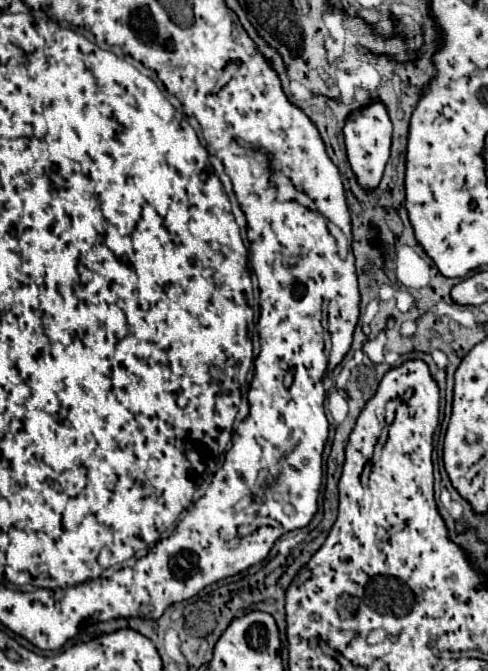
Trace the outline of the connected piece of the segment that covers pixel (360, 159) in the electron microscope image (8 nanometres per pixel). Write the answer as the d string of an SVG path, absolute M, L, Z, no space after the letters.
M374 102L372 106L366 106L362 110L356 110L348 116L344 126L346 136L346 152L350 166L360 180L362 188L376 188L380 182L380 176L384 172L384 166L390 156L390 138L392 138L392 122L386 114L386 108L380 102Z

